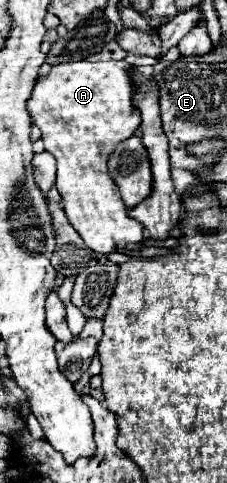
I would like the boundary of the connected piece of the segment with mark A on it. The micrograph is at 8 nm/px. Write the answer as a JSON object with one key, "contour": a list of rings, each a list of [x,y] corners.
{"contour":[[[66,62],[54,66],[48,76],[40,78],[34,86],[34,92],[28,100],[28,112],[34,124],[42,130],[44,148],[58,162],[56,188],[64,200],[64,212],[74,226],[74,230],[84,240],[86,248],[110,256],[114,252],[140,252],[144,248],[144,226],[128,216],[128,208],[124,206],[118,186],[108,176],[108,156],[112,150],[126,138],[134,134],[140,126],[140,110],[132,104],[134,96],[134,78],[132,66],[122,62]]]}

